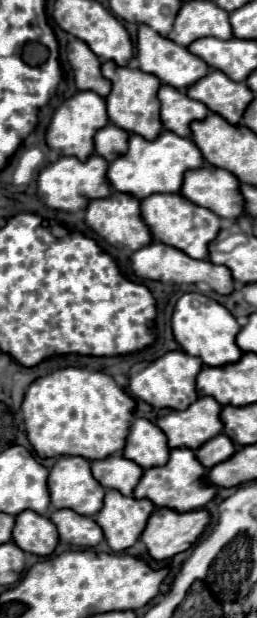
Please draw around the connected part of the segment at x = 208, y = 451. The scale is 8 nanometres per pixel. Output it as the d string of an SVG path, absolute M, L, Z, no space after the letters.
M219 434L219 436L211 438L211 442L205 442L199 450L195 450L195 454L205 468L213 468L215 464L231 458L235 454L235 450L237 450L235 442L231 442L229 436Z

